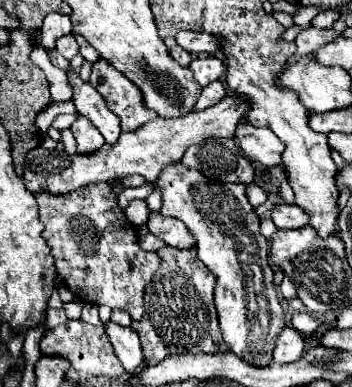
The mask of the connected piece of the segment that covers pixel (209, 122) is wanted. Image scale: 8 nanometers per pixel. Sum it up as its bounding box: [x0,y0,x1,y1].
[22,96,244,194]

